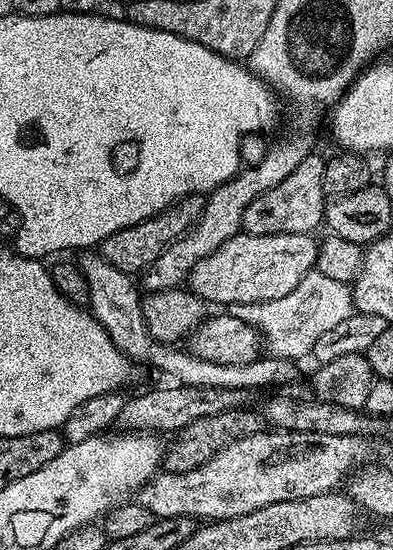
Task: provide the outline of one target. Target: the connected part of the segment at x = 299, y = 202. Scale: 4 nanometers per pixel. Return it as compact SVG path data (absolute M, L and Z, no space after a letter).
M310 155L283 179L283 183L275 183L271 191L260 193L247 207L241 220L241 228L251 235L283 235L284 233L313 233L322 228L325 220L327 198L323 187L323 171L326 158Z

